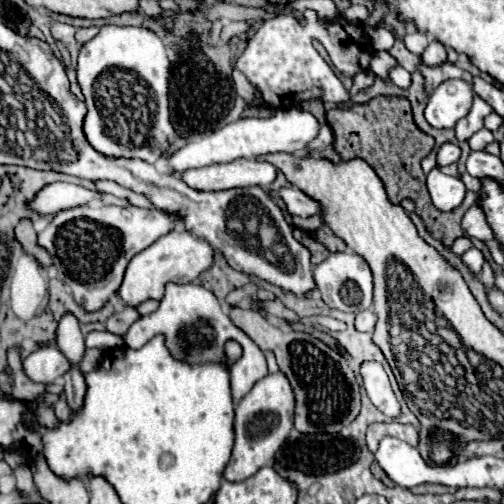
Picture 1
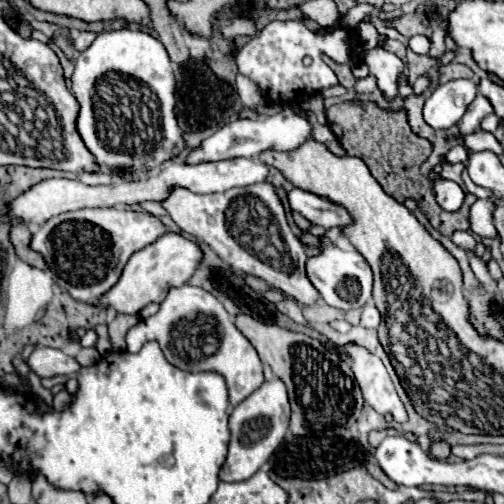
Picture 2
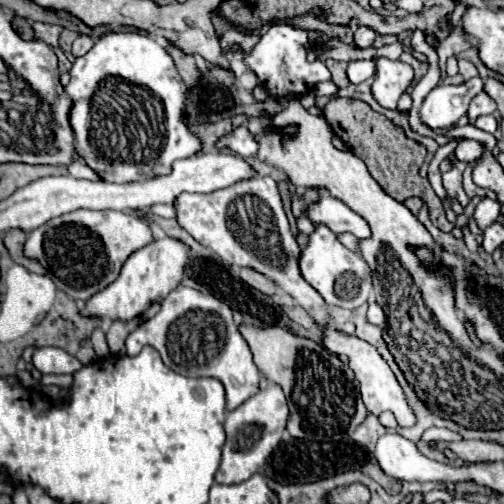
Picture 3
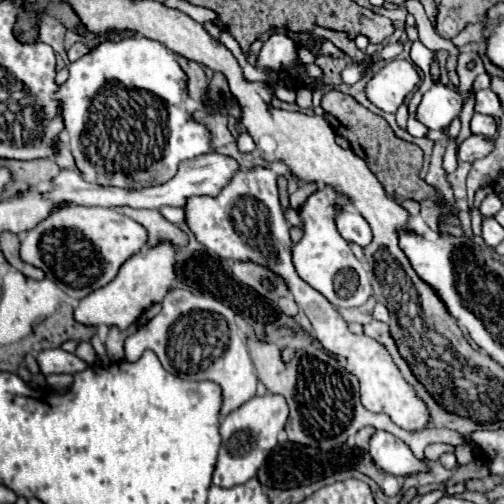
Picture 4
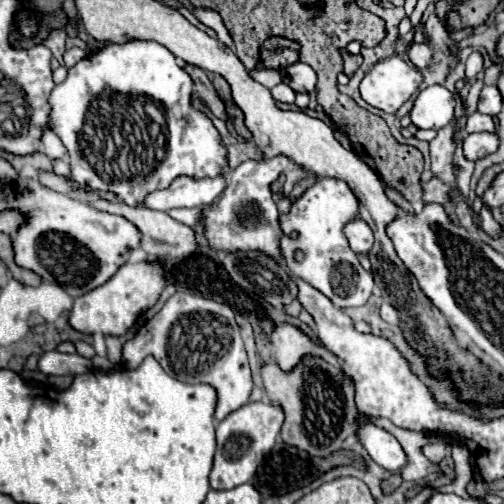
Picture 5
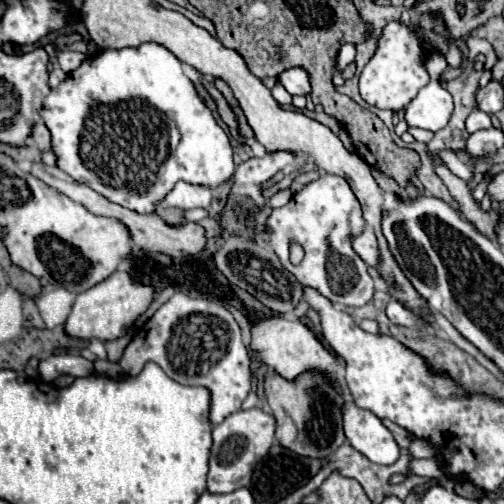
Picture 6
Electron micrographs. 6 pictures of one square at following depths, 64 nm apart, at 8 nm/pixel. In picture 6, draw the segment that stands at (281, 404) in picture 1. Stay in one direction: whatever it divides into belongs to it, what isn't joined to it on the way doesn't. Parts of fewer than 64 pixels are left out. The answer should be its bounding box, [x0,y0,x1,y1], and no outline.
[208,408,274,494]

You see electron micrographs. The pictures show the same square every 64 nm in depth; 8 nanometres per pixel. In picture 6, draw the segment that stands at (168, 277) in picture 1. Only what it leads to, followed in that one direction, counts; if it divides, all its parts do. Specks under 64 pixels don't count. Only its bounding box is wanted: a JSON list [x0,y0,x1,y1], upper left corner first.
[64,270,152,342]

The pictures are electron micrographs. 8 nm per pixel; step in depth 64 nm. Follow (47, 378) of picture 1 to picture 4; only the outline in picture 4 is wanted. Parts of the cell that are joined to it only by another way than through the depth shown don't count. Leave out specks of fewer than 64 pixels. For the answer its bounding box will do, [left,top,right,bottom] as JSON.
[38,348,88,374]

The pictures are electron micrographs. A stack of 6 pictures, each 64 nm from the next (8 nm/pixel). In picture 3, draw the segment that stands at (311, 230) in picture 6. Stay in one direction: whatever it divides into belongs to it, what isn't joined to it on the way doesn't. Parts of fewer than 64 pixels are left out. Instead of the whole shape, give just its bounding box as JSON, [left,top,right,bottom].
[300,224,372,308]

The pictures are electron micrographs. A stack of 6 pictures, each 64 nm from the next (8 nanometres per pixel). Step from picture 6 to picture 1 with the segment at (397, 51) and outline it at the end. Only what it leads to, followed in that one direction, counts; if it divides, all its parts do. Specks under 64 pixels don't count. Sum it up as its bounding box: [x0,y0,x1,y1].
[368,50,398,82]

